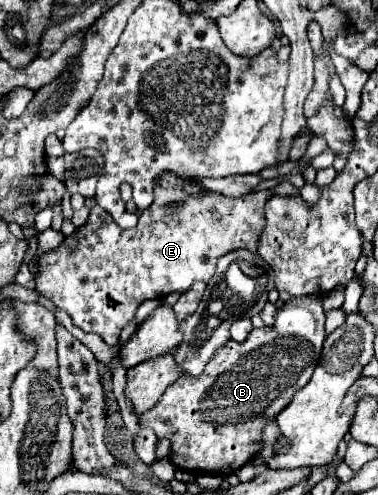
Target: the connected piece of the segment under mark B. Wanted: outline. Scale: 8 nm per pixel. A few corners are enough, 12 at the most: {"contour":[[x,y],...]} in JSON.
{"contour":[[321,298],[229,340],[139,416],[169,458],[229,474],[311,380]]}

